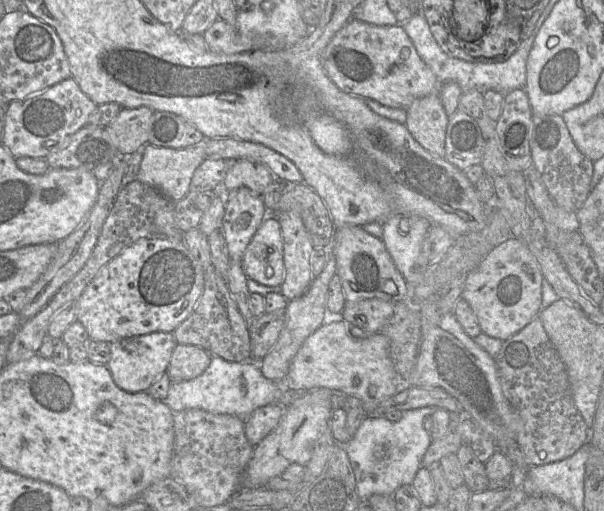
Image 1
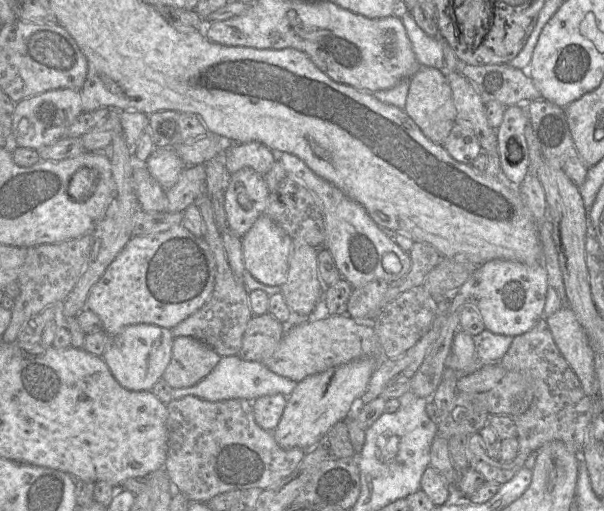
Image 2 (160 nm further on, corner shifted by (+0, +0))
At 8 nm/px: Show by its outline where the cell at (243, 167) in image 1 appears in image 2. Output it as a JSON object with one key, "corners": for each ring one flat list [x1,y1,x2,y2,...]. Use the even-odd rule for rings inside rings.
{"corners":[[260,142,235,143,224,154,224,166,231,175,248,167,264,176,273,166,276,156]]}

